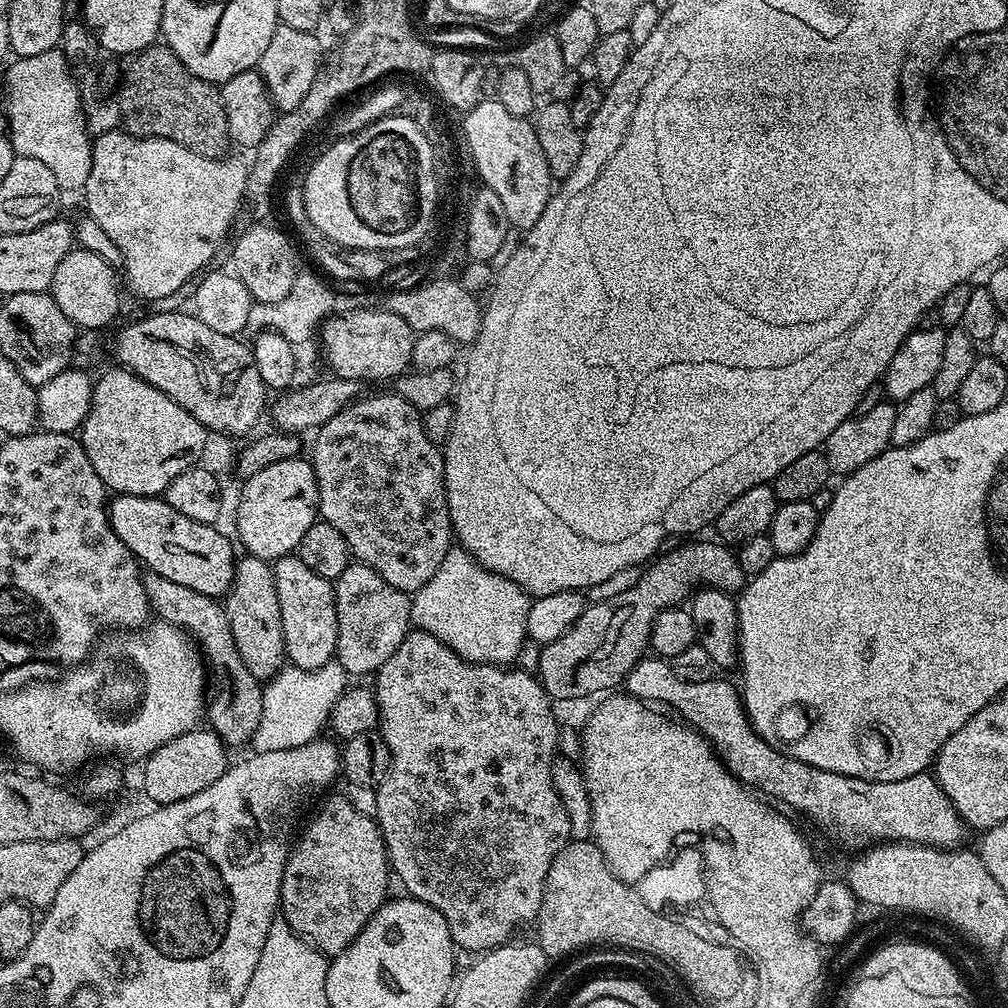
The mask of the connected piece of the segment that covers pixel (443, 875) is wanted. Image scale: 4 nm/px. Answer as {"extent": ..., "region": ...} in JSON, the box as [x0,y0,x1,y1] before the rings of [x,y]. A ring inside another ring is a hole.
{"extent":[374,630,572,954],"region":[[[419,630],[409,631],[404,641],[398,646],[398,650],[394,650],[394,654],[390,654],[390,658],[386,658],[386,662],[374,674],[374,691],[376,694],[376,709],[380,715],[380,723],[378,725],[378,734],[386,742],[388,747],[388,773],[379,784],[375,785],[376,792],[376,812],[374,811],[374,819],[380,825],[380,833],[384,839],[384,848],[388,851],[388,863],[391,871],[400,879],[400,884],[405,888],[407,895],[413,900],[421,900],[426,902],[426,906],[434,906],[434,910],[438,910],[438,914],[442,914],[442,918],[446,918],[446,926],[452,935],[452,943],[457,949],[465,948],[471,954],[483,954],[489,952],[491,948],[499,948],[501,944],[509,939],[508,936],[515,930],[519,924],[531,925],[535,921],[538,910],[542,906],[542,890],[546,886],[546,874],[550,874],[550,866],[554,862],[554,858],[558,858],[558,854],[572,840],[572,823],[564,809],[564,803],[558,798],[556,787],[552,781],[552,763],[556,760],[558,749],[556,749],[556,716],[552,713],[554,707],[553,701],[550,699],[539,679],[531,671],[521,670],[516,666],[500,667],[495,664],[475,664],[469,660],[463,660],[458,654],[454,654],[445,644],[438,638],[434,638],[429,632]]]}

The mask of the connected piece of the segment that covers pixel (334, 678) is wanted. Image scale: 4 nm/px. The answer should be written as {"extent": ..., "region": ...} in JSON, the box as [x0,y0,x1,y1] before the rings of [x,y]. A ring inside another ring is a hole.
{"extent":[251,658,350,752],"region":[[[334,658],[328,663],[315,668],[314,670],[302,670],[285,666],[271,677],[263,685],[262,694],[262,718],[258,722],[258,730],[252,735],[251,747],[257,752],[269,752],[270,750],[292,750],[294,746],[304,746],[306,742],[317,739],[320,732],[325,731],[326,725],[331,721],[334,702],[344,693],[345,688],[349,687],[350,677],[348,671]]]}

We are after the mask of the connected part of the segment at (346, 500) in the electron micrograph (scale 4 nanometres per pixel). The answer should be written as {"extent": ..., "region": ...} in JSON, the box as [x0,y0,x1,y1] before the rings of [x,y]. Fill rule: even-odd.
{"extent":[310,391,454,594],"region":[[[395,391],[380,392],[377,396],[364,394],[361,395],[359,400],[353,400],[342,410],[338,410],[338,414],[334,414],[334,418],[330,418],[330,422],[326,422],[321,428],[315,429],[315,436],[316,441],[312,444],[310,459],[318,486],[316,507],[319,519],[325,524],[334,526],[334,530],[338,530],[338,534],[342,534],[342,538],[346,538],[349,553],[359,563],[373,568],[379,576],[386,578],[386,582],[390,582],[390,586],[394,586],[399,592],[411,594],[417,592],[422,586],[426,586],[426,582],[430,582],[430,578],[434,578],[434,570],[438,570],[438,566],[442,566],[442,558],[446,558],[446,554],[454,547],[454,537],[452,523],[450,522],[450,510],[446,502],[444,454],[441,445],[430,442],[430,438],[426,438],[423,415],[417,408],[410,406],[410,402],[406,402],[406,398],[397,396]]]}

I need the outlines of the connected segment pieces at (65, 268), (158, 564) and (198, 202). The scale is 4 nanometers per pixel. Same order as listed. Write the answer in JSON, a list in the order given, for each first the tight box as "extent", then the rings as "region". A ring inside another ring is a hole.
[{"extent":[50,246,120,330],"region":[[[73,246],[58,262],[50,293],[54,302],[66,318],[80,330],[104,330],[104,327],[120,312],[120,284],[117,269],[111,268],[105,260],[79,246]]]},{"extent":[108,495,237,598],"region":[[[117,495],[108,506],[108,520],[112,523],[114,534],[124,543],[133,556],[147,571],[156,572],[162,578],[170,578],[178,586],[186,586],[203,596],[220,598],[227,593],[236,573],[237,553],[232,553],[233,541],[219,532],[219,527],[186,518],[178,514],[160,496],[121,496]]]},{"extent":[82,130,249,302],"region":[[[123,130],[97,135],[91,145],[92,165],[82,189],[82,196],[88,203],[86,212],[106,230],[114,246],[122,250],[122,276],[126,284],[128,279],[129,286],[145,302],[181,291],[191,276],[199,277],[209,267],[207,264],[215,258],[220,243],[227,238],[236,220],[236,211],[246,200],[249,165],[240,160],[204,156],[157,136],[131,136]]]}]

